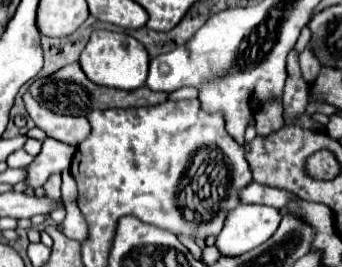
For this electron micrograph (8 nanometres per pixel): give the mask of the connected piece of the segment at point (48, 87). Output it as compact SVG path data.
M78 62L68 64L64 68L60 68L58 72L54 72L48 78L40 78L34 80L30 84L30 94L40 102L40 106L52 110L52 112L60 112L66 116L88 116L88 112L92 110L104 110L104 108L132 108L132 106L152 106L152 104L160 104L168 98L166 92L152 92L148 86L142 86L138 90L126 92L126 90L116 90L116 88L106 88L106 86L98 86L92 84Z

